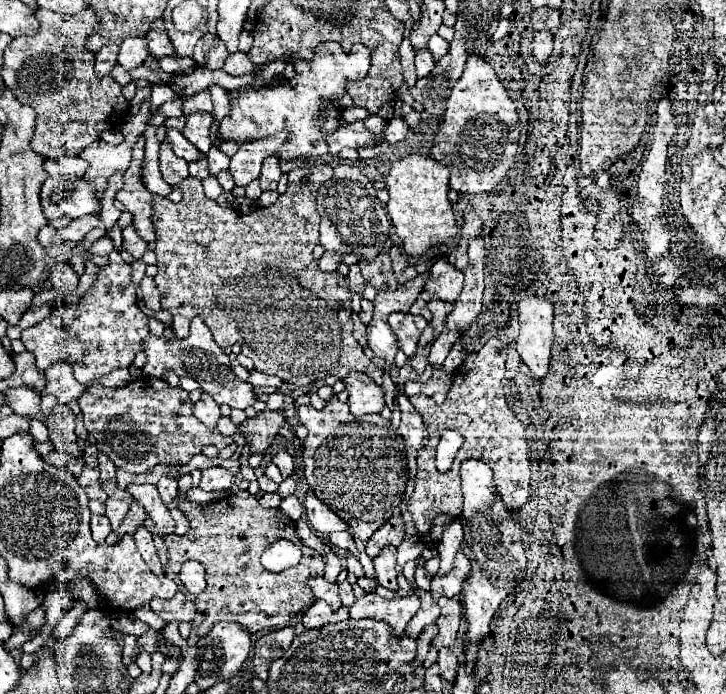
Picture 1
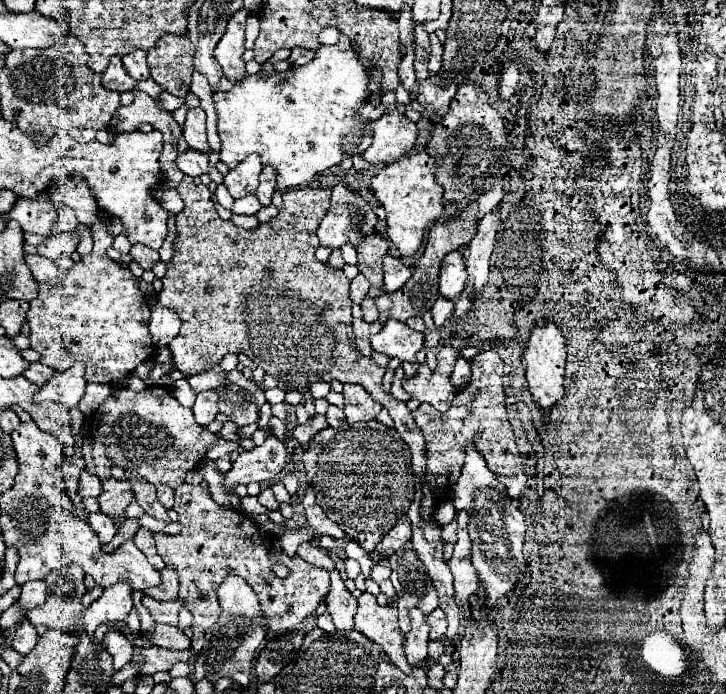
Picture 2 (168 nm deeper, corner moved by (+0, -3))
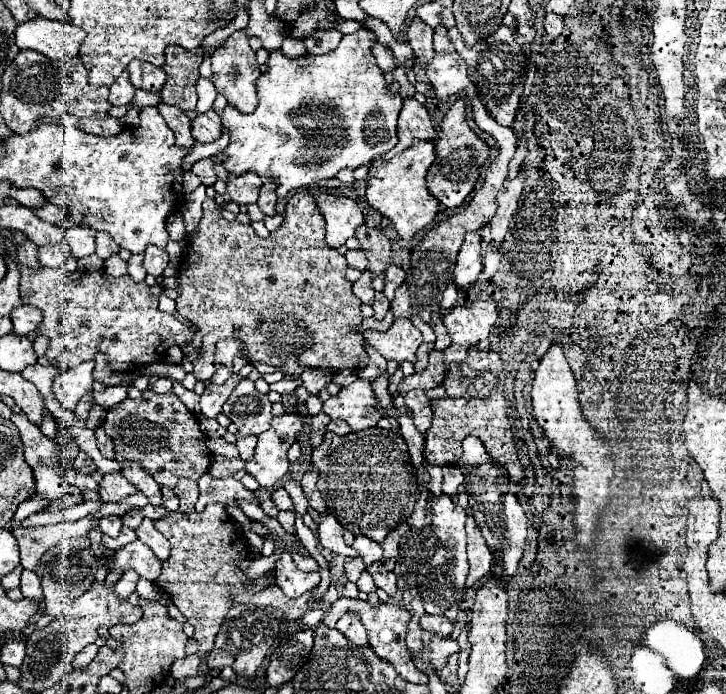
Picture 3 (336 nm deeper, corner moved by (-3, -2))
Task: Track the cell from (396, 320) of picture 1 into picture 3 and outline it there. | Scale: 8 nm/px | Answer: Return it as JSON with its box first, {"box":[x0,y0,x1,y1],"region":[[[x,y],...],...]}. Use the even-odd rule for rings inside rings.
{"box":[365,318,423,364],"region":[[[397,318],[387,332],[365,332],[365,342],[373,346],[383,358],[395,360],[397,364],[415,362],[415,352],[423,342],[421,332],[411,324],[409,318]]]}

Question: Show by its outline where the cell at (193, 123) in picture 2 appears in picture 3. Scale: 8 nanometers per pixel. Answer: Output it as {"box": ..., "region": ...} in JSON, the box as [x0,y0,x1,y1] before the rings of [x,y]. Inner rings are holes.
{"box":[193,110,221,142],"region":[[[209,110],[205,114],[197,114],[197,118],[193,120],[193,138],[195,142],[213,142],[221,136],[221,118],[215,110]]]}

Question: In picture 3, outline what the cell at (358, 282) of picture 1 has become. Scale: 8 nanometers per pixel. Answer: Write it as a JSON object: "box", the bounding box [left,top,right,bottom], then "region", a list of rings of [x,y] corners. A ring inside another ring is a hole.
{"box":[353,270,375,304],"region":[[[365,270],[363,276],[353,284],[353,294],[363,302],[363,304],[373,304],[375,300],[375,290],[371,286],[371,272]]]}

